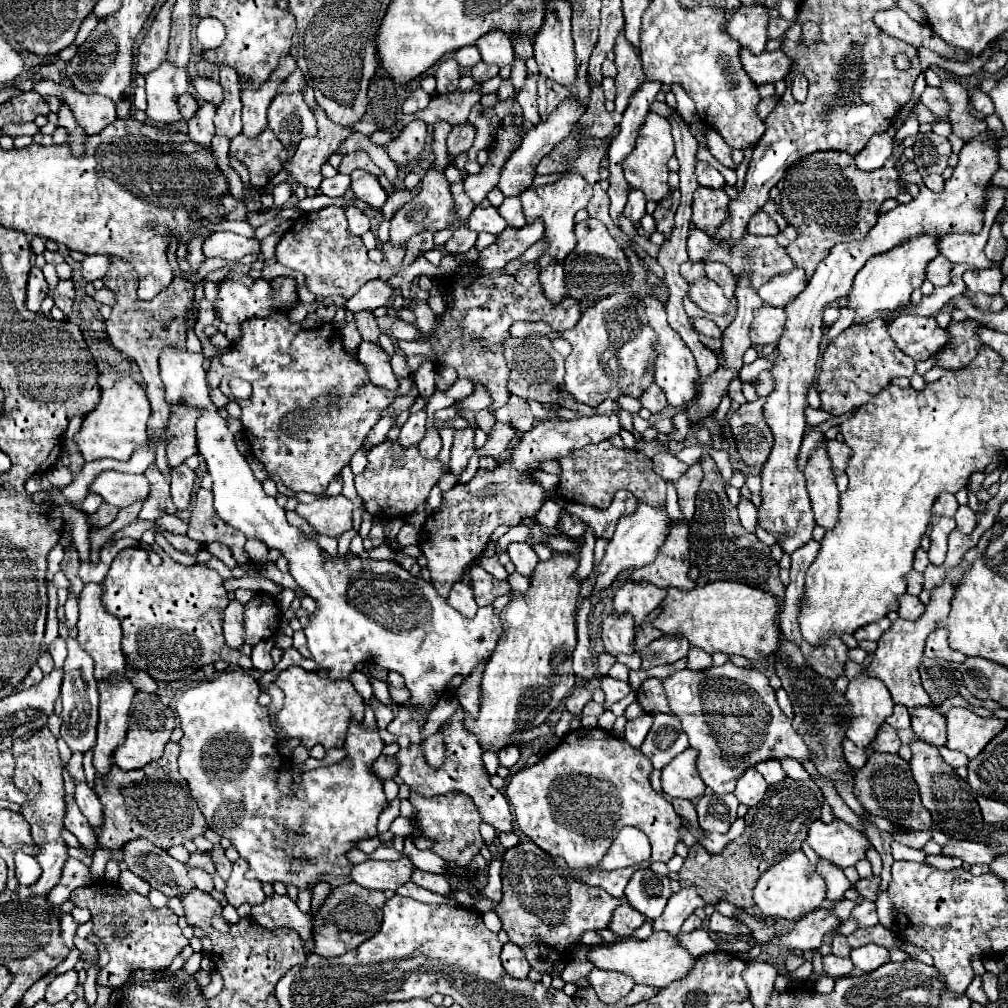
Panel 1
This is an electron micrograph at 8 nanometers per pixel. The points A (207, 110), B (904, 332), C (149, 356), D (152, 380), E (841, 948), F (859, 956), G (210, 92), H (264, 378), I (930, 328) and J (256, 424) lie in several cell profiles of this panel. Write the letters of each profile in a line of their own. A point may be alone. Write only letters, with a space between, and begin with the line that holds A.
A
B I
C D
E
F
G
H J

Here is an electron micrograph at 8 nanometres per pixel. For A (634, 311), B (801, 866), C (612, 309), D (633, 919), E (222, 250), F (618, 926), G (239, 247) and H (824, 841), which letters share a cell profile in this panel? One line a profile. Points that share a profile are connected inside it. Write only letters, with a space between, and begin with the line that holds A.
A C
B
D F
E G
H

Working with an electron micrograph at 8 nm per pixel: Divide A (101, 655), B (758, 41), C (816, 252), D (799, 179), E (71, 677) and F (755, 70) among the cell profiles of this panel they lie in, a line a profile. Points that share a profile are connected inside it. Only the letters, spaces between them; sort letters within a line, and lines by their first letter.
A
B
C D
E
F

